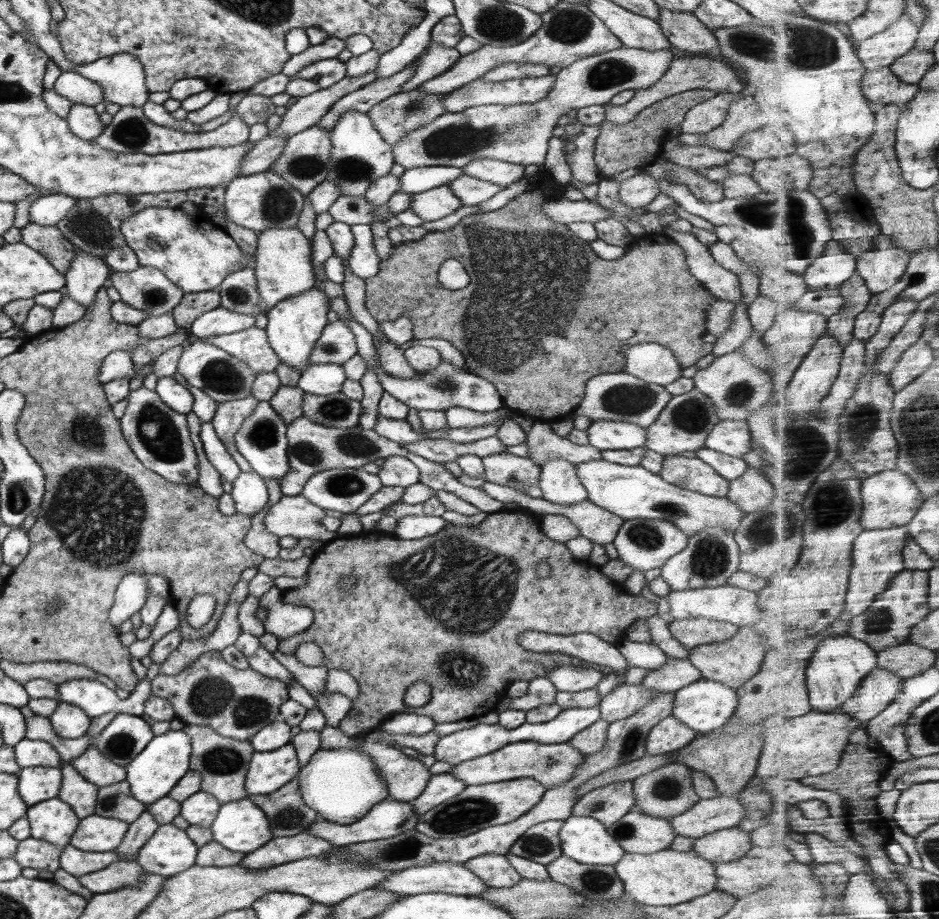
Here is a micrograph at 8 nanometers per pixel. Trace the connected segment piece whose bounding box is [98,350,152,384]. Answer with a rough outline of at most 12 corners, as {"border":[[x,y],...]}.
{"border":[[120,350],[108,354],[99,368],[104,384],[119,378],[145,378],[152,362],[135,370],[131,356]]}

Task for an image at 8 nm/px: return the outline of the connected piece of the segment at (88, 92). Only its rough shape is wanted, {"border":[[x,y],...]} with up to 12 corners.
{"border":[[61,72],[54,93],[72,103],[104,103],[104,89],[76,72]]}

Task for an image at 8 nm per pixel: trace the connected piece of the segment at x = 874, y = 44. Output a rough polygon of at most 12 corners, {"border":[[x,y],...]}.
{"border":[[906,12],[862,42],[867,71],[891,67],[915,49],[918,23]]}

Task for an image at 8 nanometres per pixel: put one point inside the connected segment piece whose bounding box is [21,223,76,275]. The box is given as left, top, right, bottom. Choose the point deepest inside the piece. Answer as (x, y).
(48, 240)

